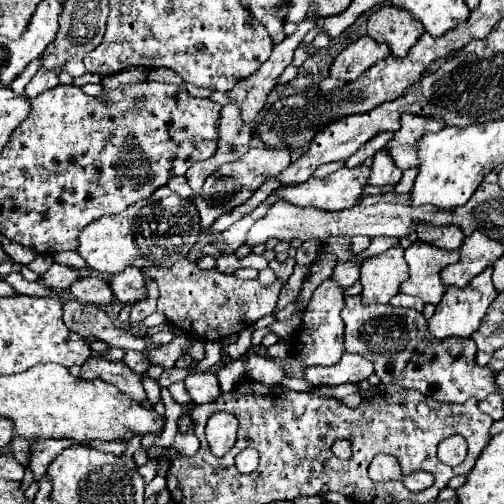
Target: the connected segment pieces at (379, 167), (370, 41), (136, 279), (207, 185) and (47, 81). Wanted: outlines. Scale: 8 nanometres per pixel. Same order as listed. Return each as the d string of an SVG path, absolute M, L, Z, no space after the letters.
M382 148L382 152L376 152L374 154L374 160L372 160L372 166L370 166L370 180L368 184L372 186L394 186L400 178L402 178L402 170L398 170L392 162L392 158L388 156L388 152Z
M362 36L334 58L334 62L330 66L330 78L342 80L342 82L354 80L366 68L370 68L374 62L386 58L388 54L390 54L388 44L380 44L370 36Z
M126 268L126 272L118 272L118 276L110 280L110 288L122 304L124 302L134 304L140 300L140 296L146 298L144 276L142 276L142 270L138 268Z
M248 148L248 152L230 162L230 164L222 164L222 168L214 174L210 174L204 184L202 184L202 192L194 196L194 206L198 208L200 214L200 226L206 228L210 226L218 216L222 216L224 212L228 212L230 208L242 204L244 200L248 200L254 190L268 178L268 176L276 176L282 174L288 166L290 166L290 150L282 148L282 150L268 150L268 148Z
M38 70L36 76L26 86L26 96L28 98L34 98L40 92L50 90L54 86L58 86L58 72L42 72L42 70Z

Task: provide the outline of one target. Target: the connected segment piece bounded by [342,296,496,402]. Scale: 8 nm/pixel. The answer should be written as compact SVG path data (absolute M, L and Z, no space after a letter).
M346 296L342 320L346 324L344 350L372 360L374 372L382 384L420 390L438 402L464 402L468 398L484 400L490 392L496 392L496 372L474 364L474 340L458 336L432 340L430 332L426 332L428 320L414 308L388 306L388 314L378 316L376 306L362 306L360 296Z

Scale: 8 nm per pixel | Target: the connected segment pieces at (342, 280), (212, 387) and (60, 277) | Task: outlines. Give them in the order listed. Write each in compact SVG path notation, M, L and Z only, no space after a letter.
M342 262L342 264L338 264L338 266L334 268L332 278L336 280L338 286L348 288L348 286L352 286L354 282L358 282L358 278L360 278L360 266L358 266L358 264L352 264L352 262Z
M192 372L186 376L184 384L194 404L208 404L220 396L218 378L210 372Z
M52 264L52 268L42 276L42 282L48 288L68 288L76 280L78 280L78 274L72 268L60 266L60 264Z

